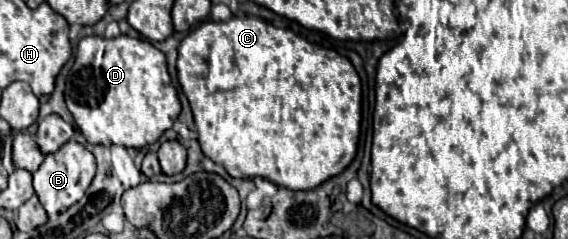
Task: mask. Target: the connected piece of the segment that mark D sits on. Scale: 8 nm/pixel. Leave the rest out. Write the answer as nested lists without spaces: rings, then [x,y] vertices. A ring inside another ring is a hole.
[[[118,35],[112,39],[104,37],[82,37],[76,49],[76,59],[66,79],[64,99],[68,111],[72,113],[80,133],[92,145],[122,145],[142,149],[158,141],[158,137],[174,125],[180,115],[180,99],[176,87],[166,69],[166,57],[146,39],[134,39],[128,35]]]

